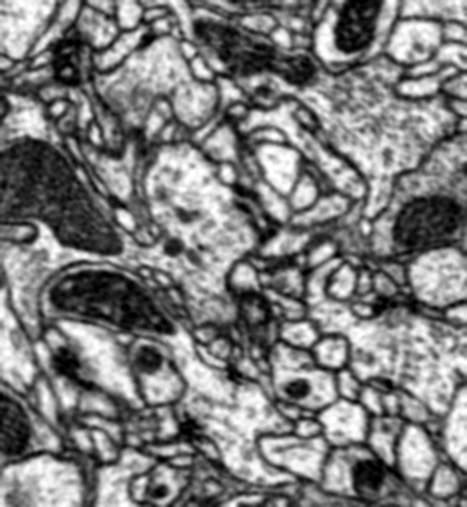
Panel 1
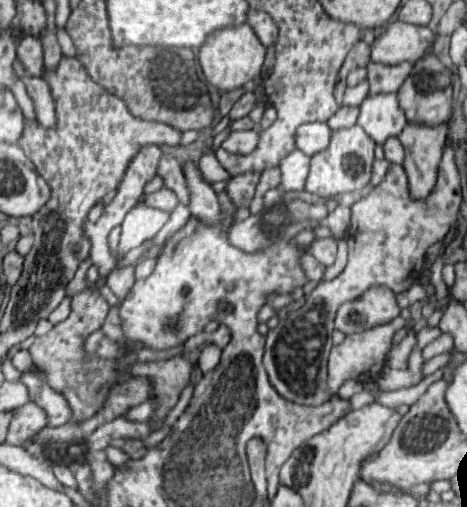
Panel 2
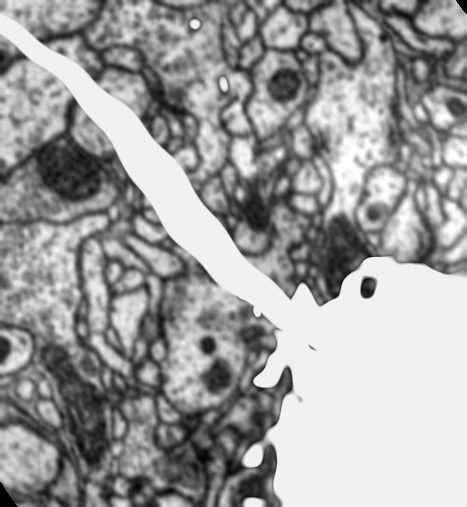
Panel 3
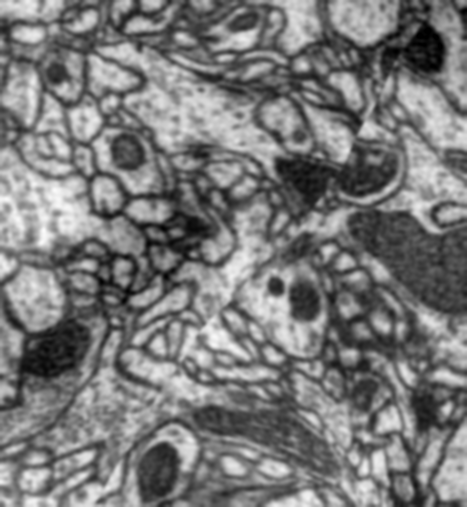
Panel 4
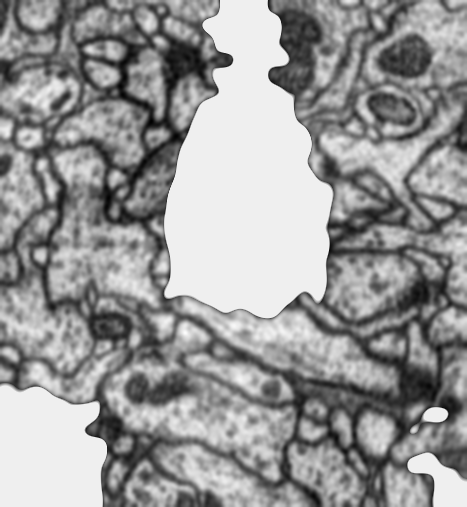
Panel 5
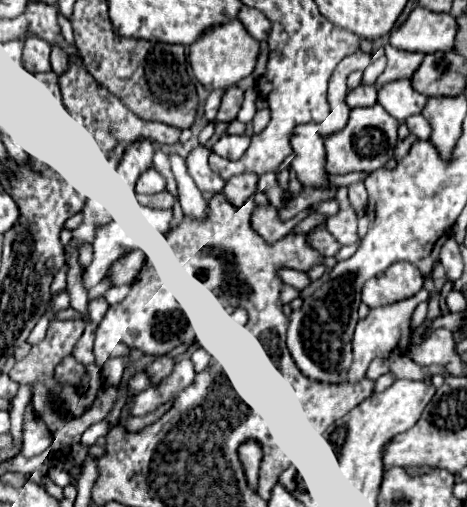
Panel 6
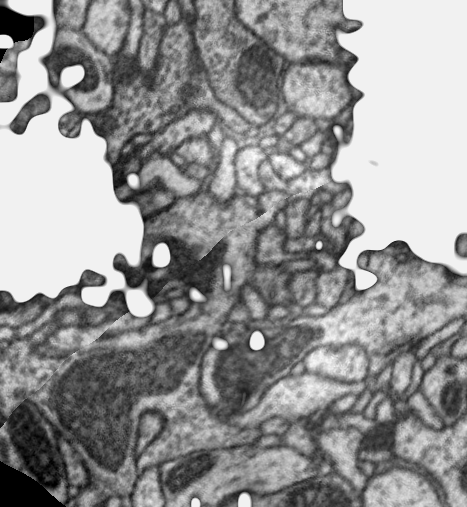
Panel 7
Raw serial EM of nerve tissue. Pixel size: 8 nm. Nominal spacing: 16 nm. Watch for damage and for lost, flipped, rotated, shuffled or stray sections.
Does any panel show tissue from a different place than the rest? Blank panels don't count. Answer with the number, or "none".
5

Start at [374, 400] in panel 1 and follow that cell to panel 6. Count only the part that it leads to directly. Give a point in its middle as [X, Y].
[370, 75]

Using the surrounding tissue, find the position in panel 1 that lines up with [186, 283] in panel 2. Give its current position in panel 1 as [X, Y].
[203, 217]

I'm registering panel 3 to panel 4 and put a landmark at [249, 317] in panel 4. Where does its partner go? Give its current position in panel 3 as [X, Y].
[164, 339]

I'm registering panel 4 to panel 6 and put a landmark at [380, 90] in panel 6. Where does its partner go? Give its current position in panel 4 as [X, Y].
[78, 139]

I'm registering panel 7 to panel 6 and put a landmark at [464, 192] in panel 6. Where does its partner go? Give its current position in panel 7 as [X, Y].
[447, 316]

